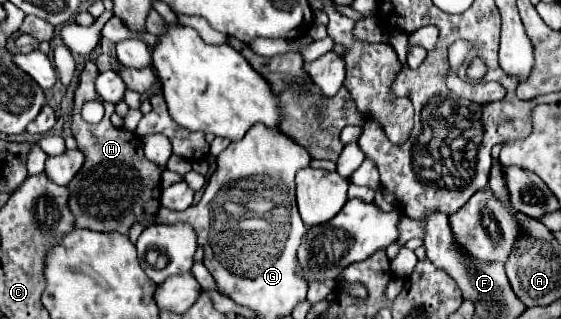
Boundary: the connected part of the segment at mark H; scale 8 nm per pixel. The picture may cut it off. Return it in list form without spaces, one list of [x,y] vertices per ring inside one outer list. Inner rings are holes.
[[[88,61],[80,75],[80,83],[74,95],[72,133],[86,161],[80,173],[68,185],[70,187],[70,211],[76,217],[76,227],[90,229],[90,231],[118,231],[122,235],[128,235],[132,223],[136,221],[154,223],[158,207],[160,207],[162,169],[144,157],[144,151],[140,145],[142,141],[138,139],[138,135],[126,129],[118,129],[110,123],[108,111],[114,111],[114,105],[100,101],[100,95],[96,93],[94,81],[98,73],[100,71],[96,63]],[[86,101],[100,101],[106,107],[104,119],[100,123],[90,125],[80,117],[80,107]]]

